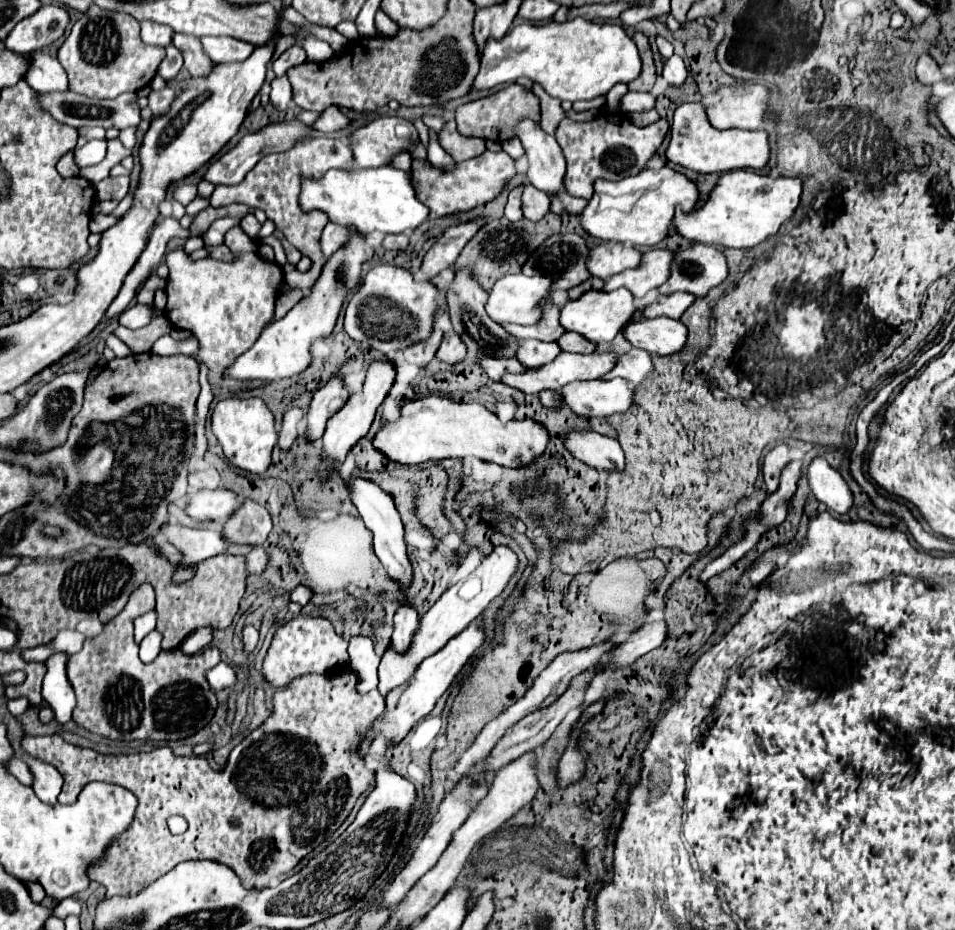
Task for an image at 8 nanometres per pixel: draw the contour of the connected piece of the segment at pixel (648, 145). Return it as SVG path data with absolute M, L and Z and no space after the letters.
M601 113L587 123L563 119L555 129L555 139L567 159L565 191L573 197L589 199L593 195L595 179L601 177L607 181L621 181L629 175L637 175L663 143L667 129L667 121L657 121L647 127L635 127L629 117L621 113Z

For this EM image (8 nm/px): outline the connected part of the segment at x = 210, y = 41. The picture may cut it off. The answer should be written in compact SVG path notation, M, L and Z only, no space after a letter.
M201 37L201 45L205 55L215 63L245 61L255 49L255 45L233 37Z

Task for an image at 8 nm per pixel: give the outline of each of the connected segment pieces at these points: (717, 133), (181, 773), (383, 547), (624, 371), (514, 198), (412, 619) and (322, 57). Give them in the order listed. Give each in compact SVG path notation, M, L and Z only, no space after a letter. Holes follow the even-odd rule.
M685 103L675 109L671 123L671 141L665 157L695 173L725 173L735 169L761 169L769 161L769 139L765 131L743 129L715 129L709 125L705 107L701 103Z
M343 663L341 667L337 667L337 671L331 671L331 673L325 673L325 675L301 675L301 679L293 679L293 683L289 683L285 689L277 691L273 695L273 713L269 715L269 719L263 725L259 725L253 733L249 733L245 737L245 741L241 741L231 751L229 761L227 761L223 771L213 771L209 767L209 763L203 761L203 757L175 757L169 747L157 747L157 749L147 751L147 753L131 753L131 755L101 755L101 753L95 753L91 749L75 747L75 745L63 741L63 737L59 733L47 735L47 737L33 737L33 735L27 737L25 735L23 741L21 741L21 747L25 749L27 755L37 757L37 759L45 759L45 763L51 763L63 775L65 783L63 783L63 789L59 793L59 803L75 803L75 799L81 793L81 789L87 783L91 783L91 781L103 781L103 783L115 783L115 785L127 787L137 797L137 811L133 815L133 823L129 825L129 831L125 831L125 835L119 835L113 843L109 843L109 851L99 859L99 863L93 863L89 867L89 879L105 885L109 897L111 895L135 895L141 889L145 889L147 885L151 885L155 879L159 879L161 875L169 873L177 863L189 861L189 859L211 859L211 861L223 863L223 865L227 865L227 867L231 867L235 871L235 875L239 877L239 881L241 881L241 885L245 889L263 889L263 887L267 887L269 881L287 875L307 853L311 853L313 847L317 847L327 835L331 835L347 819L347 815L353 809L353 805L359 799L359 795L375 779L375 775L365 769L363 759L357 757L357 745L359 745L359 733L369 729L373 725L373 719L377 719L383 711L385 711L385 699L381 699L379 691L359 693L357 691L357 673L349 667L349 663ZM171 815L181 815L181 817L187 819L189 829L183 835L171 835L169 833L165 821Z
M353 477L349 481L349 491L351 491L351 499L353 499L361 519L365 521L367 529L373 533L373 545L375 545L377 559L385 567L389 579L395 581L399 585L399 589L405 593L413 581L413 567L407 557L407 549L405 549L405 541L403 541L403 523L401 523L399 513L393 505L393 499L385 491L381 491L375 483L365 481L365 479L357 479L357 477Z
M631 349L625 355L619 355L613 371L609 371L609 375L605 375L601 379L623 377L631 385L639 385L647 377L647 373L651 373L651 371L653 371L651 355L641 349Z
M517 187L509 193L509 201L505 205L505 215L513 215L513 219L523 219L523 211L521 211L521 191L523 187Z
M403 603L393 615L393 637L391 637L391 649L395 651L407 651L409 643L413 639L413 633L417 631L417 611L409 605Z
M307 35L307 37L305 37L305 43L301 43L301 47L305 49L309 61L327 61L327 59L331 59L333 53L335 53L335 51L329 47L329 43L325 43L325 41L321 41L321 39L313 37L313 35Z

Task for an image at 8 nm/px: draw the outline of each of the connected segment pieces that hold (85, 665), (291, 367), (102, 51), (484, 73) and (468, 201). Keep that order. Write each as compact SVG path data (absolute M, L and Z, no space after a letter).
M141 585L141 587L137 587L137 589L131 593L131 597L129 597L129 603L125 605L125 609L123 609L123 611L121 611L117 617L113 617L109 623L105 623L103 631L101 631L97 637L93 637L93 639L85 639L85 643L83 643L83 649L81 649L79 653L75 653L75 655L71 655L71 657L69 657L67 675L69 675L69 681L71 681L71 685L73 685L73 689L75 689L75 695L77 695L77 705L75 705L75 709L73 709L73 721L77 723L77 727L81 727L81 729L85 729L85 731L89 731L89 733L101 735L101 737L105 737L105 739L111 739L111 741L133 741L133 739L151 739L151 741L177 741L177 739L185 739L185 737L193 735L193 733L197 733L199 729L203 729L203 727L205 727L205 725L211 721L211 717L213 717L213 691L211 691L211 689L207 689L207 683L203 681L203 673L209 669L212 669L219 662L221 662L219 649L210 646L209 648L205 649L203 653L189 657L189 655L185 655L185 653L183 653L183 651L177 647L175 651L161 651L153 663L147 663L147 665L145 665L145 663L141 663L141 659L139 659L139 657L137 657L137 653L135 653L133 631L134 621L135 617L139 617L139 615L143 615L143 613L151 611L153 607L155 607L155 591L153 591L153 587L151 587L151 585Z
M351 235L351 241L347 247L339 249L323 267L321 277L311 289L311 295L301 299L297 307L293 307L283 319L273 321L263 329L255 345L237 357L237 361L225 371L225 375L233 379L267 379L267 381L279 381L285 377L293 377L307 369L311 363L311 353L309 345L317 337L327 337L337 321L339 309L343 305L343 297L347 295L349 289L355 289L359 285L359 271L365 261L373 257L373 249L367 245L365 237L361 235Z
M91 5L81 15L57 51L57 59L69 75L69 91L95 99L113 99L125 91L139 91L149 85L163 57L163 47L151 47L141 41L137 19L125 13L99 9L97 5Z
M577 17L567 23L523 23L513 27L503 39L487 39L473 89L493 89L529 77L533 83L539 83L547 95L573 103L607 95L615 83L633 81L639 71L641 59L637 47L619 25Z
M485 151L483 155L477 155L473 159L461 161L455 165L455 169L445 171L433 167L427 159L413 159L411 161L411 179L413 187L417 191L417 199L429 207L429 219L469 211L477 205L485 205L493 201L509 183L511 177L515 177L515 161L505 153L493 153Z

